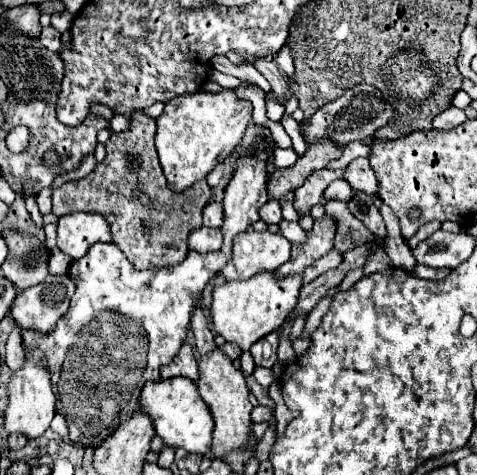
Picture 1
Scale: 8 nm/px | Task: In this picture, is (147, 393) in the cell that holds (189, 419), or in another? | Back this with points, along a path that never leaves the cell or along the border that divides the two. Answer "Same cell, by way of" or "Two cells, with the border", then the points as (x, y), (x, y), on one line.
Same cell, by way of (168, 410)

